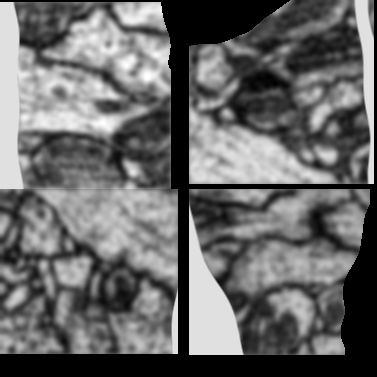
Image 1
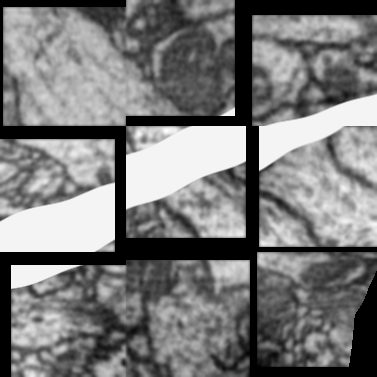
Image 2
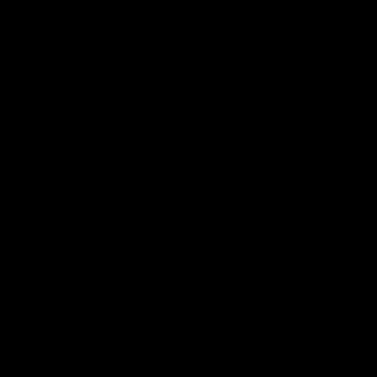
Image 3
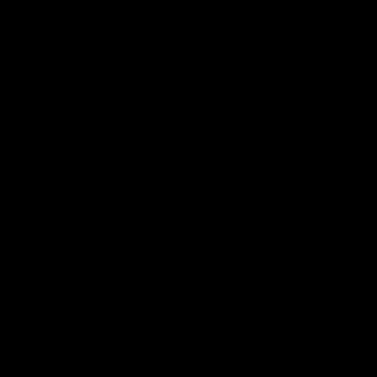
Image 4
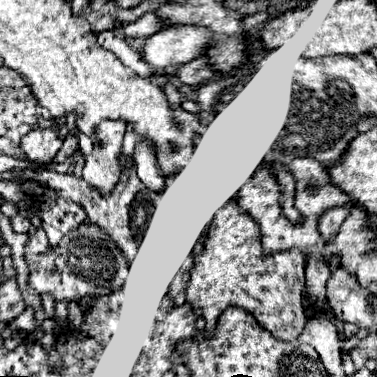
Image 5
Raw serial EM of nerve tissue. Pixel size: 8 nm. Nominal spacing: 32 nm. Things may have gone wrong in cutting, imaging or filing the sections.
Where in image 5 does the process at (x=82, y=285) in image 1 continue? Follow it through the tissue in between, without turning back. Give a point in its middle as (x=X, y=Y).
(x=103, y=170)

